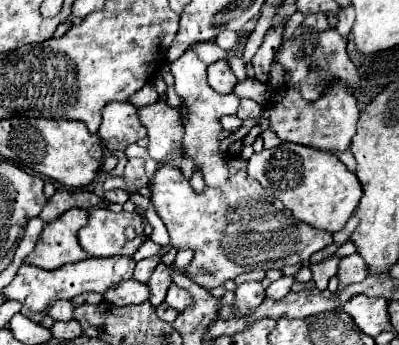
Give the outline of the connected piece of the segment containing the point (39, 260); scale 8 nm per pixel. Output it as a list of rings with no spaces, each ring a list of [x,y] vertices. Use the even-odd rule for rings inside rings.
[[[82,208],[66,210],[52,222],[44,224],[44,230],[34,246],[34,250],[24,258],[24,262],[34,264],[44,270],[56,270],[64,264],[88,258],[78,244],[78,230],[88,220],[88,212]]]

